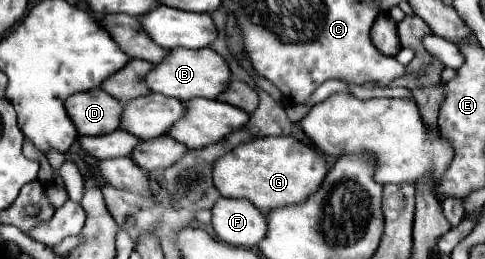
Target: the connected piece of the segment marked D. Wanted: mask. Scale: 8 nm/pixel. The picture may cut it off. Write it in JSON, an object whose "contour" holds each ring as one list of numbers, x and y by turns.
{"contour":[[102,89,76,93,66,101,66,109,80,135,106,135,120,127,122,103]]}

